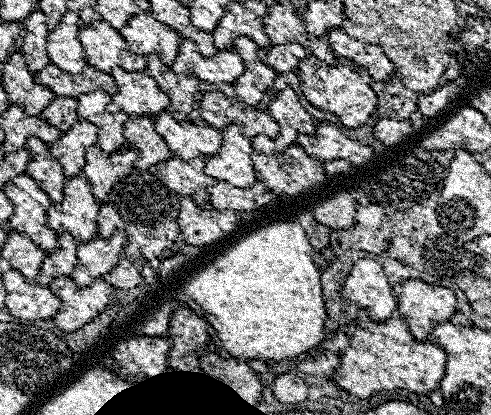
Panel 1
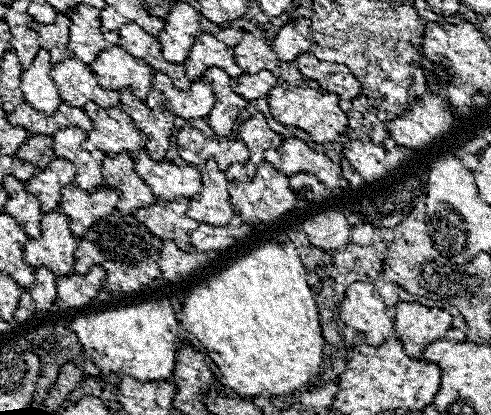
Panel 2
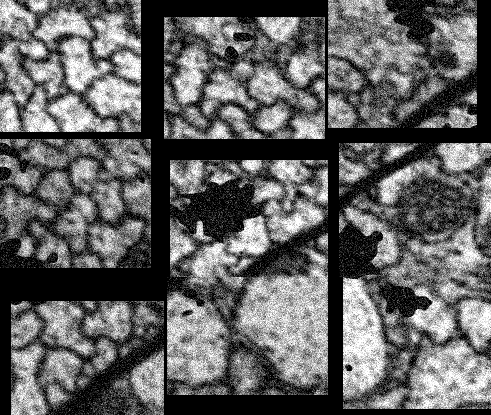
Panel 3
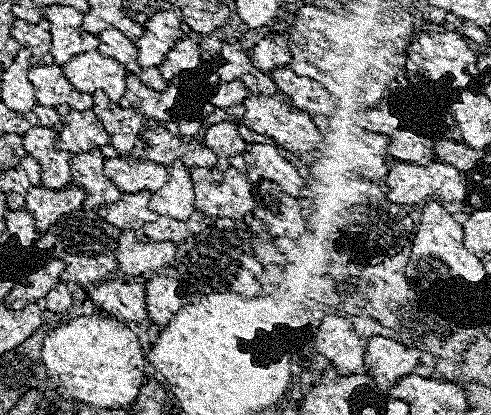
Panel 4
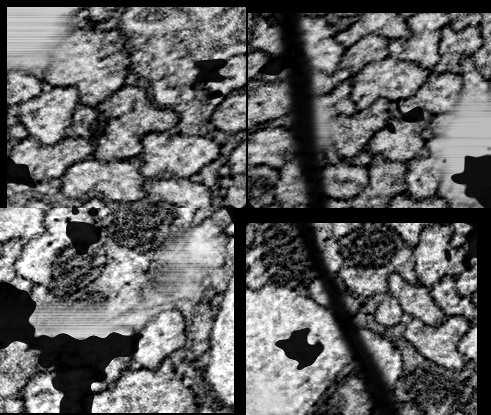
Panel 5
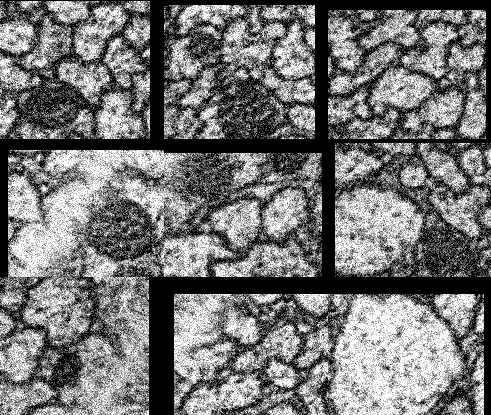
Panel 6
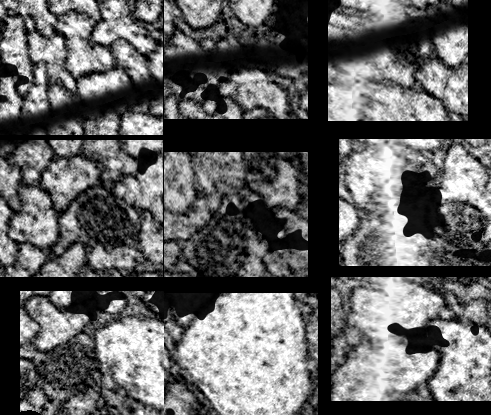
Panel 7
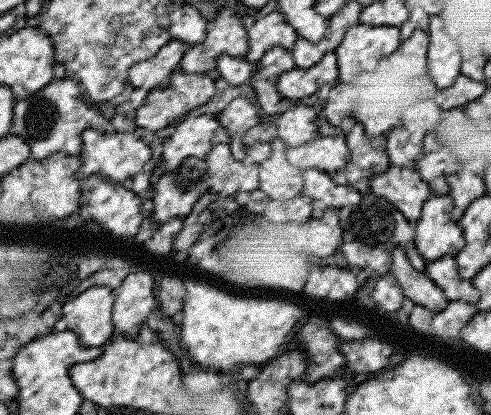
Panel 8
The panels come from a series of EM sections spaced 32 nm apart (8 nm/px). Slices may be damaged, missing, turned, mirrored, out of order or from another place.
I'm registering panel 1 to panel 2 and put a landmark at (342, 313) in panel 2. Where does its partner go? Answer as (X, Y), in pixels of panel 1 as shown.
(346, 290)

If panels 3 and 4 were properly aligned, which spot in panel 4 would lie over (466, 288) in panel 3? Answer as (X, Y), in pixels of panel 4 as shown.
(382, 326)

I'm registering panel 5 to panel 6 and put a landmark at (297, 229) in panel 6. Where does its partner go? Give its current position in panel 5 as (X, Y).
(172, 354)

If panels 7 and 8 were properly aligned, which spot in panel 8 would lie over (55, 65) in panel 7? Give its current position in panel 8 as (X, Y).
(418, 16)

